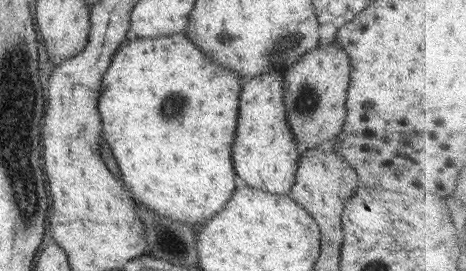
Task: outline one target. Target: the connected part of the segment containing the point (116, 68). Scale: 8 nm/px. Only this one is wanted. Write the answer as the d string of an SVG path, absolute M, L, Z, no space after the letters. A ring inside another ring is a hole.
M184 34L136 38L120 44L118 53L112 57L110 69L102 77L97 106L102 117L102 139L107 145L110 145L109 148L114 153L114 157L118 159L126 190L130 191L136 200L146 204L150 210L189 227L201 227L206 223L206 219L210 219L214 214L222 211L222 208L232 198L233 192L239 187L237 174L234 172L232 145L234 145L234 133L236 133L236 123L238 123L238 95L240 95L240 91L242 91L242 77L236 71L228 71L228 69L220 67L218 63L210 61Z

